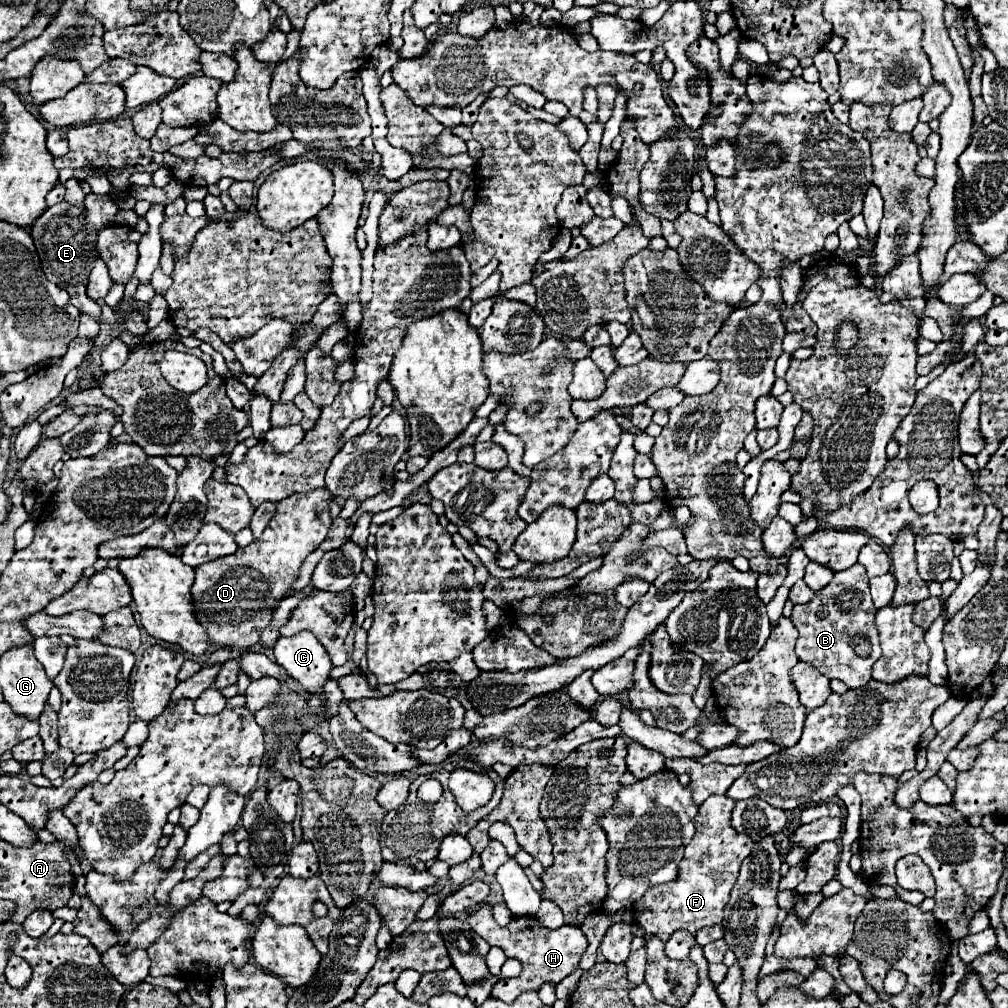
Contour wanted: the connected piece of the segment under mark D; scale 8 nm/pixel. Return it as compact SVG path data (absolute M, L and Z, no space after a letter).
M326 488L292 494L276 502L276 512L260 540L240 548L232 556L212 560L196 568L196 580L192 586L194 610L200 624L208 630L212 646L250 648L260 640L262 630L272 620L274 602L286 596L304 558L326 538L332 520L330 502L332 492Z

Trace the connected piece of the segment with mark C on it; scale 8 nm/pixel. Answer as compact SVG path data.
M304 630L292 638L278 638L274 656L276 662L310 694L320 694L324 698L322 686L328 680L332 662L312 632Z

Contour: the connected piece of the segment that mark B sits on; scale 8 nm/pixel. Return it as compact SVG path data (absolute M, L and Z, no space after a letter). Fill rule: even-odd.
M862 564L836 572L832 582L814 594L812 602L798 604L792 610L792 624L800 632L796 656L812 664L828 678L842 680L848 688L862 688L872 678L872 666L880 658L878 630L874 624L876 608L870 598L868 574Z

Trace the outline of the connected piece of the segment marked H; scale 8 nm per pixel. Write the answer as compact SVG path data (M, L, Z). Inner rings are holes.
M484 904L480 910L470 914L468 924L472 930L482 936L490 946L498 946L504 950L508 958L516 958L522 962L522 972L516 978L498 978L492 988L492 996L502 1002L514 1002L526 990L540 990L542 984L558 984L568 974L578 968L580 956L588 948L588 940L580 928L568 928L566 924L550 930L542 926L536 918L512 918L506 926L500 926L492 918L492 906Z

